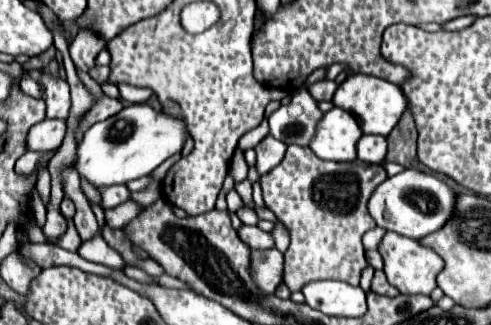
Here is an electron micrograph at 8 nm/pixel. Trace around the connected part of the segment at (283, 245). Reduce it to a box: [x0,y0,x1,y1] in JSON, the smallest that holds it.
[272,222,290,252]

